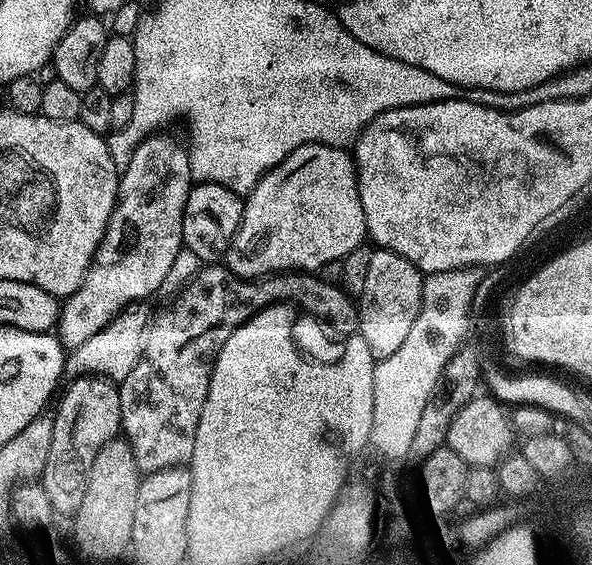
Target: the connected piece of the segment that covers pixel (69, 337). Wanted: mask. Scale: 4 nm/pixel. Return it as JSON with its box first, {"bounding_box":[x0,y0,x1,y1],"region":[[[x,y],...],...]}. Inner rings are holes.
{"bounding_box":[56,134,192,349],"region":[[[155,134],[136,146],[128,166],[121,169],[118,181],[118,199],[114,201],[114,209],[106,222],[102,240],[94,251],[90,268],[86,271],[78,288],[70,296],[61,301],[56,335],[67,349],[80,346],[80,342],[88,342],[92,334],[96,334],[119,312],[128,305],[145,301],[161,289],[176,254],[184,246],[182,243],[182,219],[184,206],[192,187],[190,179],[190,153],[173,140],[170,134]]]}

